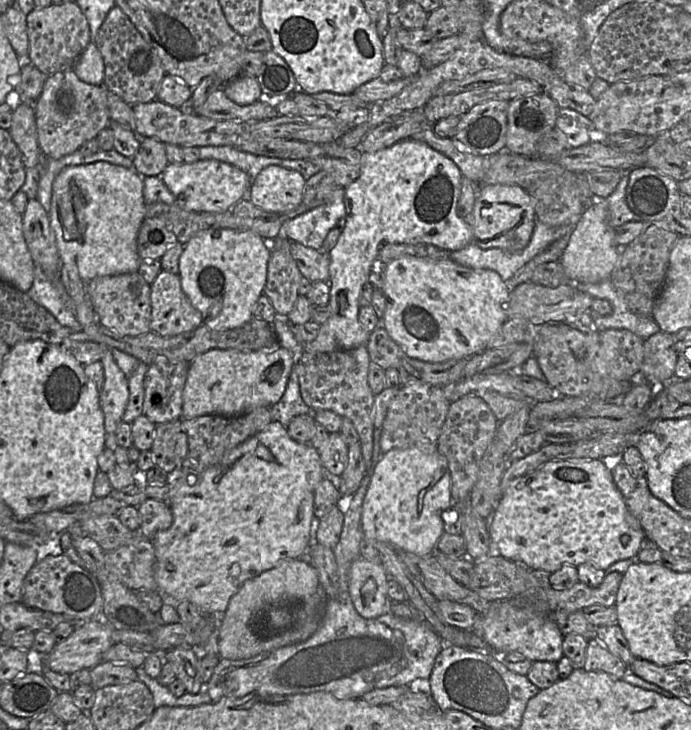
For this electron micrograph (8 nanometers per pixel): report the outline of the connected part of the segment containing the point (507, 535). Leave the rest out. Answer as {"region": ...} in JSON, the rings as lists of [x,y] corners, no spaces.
{"region":[[[568,459],[550,461],[531,473],[516,479],[501,495],[488,524],[489,536],[492,543],[492,551],[508,560],[520,562],[529,569],[542,575],[549,575],[564,565],[579,566],[583,563],[591,564],[599,570],[605,570],[620,560],[636,557],[639,550],[644,546],[645,532],[639,521],[630,513],[622,494],[616,487],[611,470],[599,459]]]}

